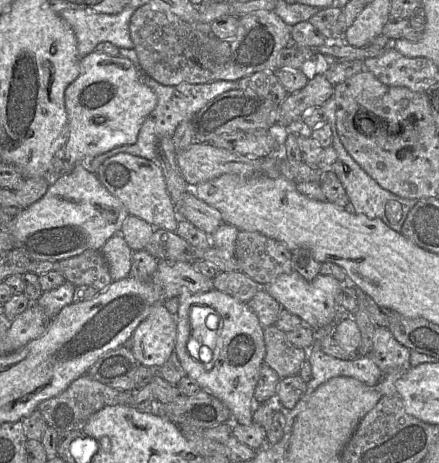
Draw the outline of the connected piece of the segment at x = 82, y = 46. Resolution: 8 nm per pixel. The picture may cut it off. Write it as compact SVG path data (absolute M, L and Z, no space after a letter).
M128 5L118 14L98 13L94 10L68 9L60 13L73 29L77 38L77 47L80 57L84 57L95 51L96 46L101 42L110 42L118 48L134 48L134 43L130 34L130 20L138 8L138 5Z

